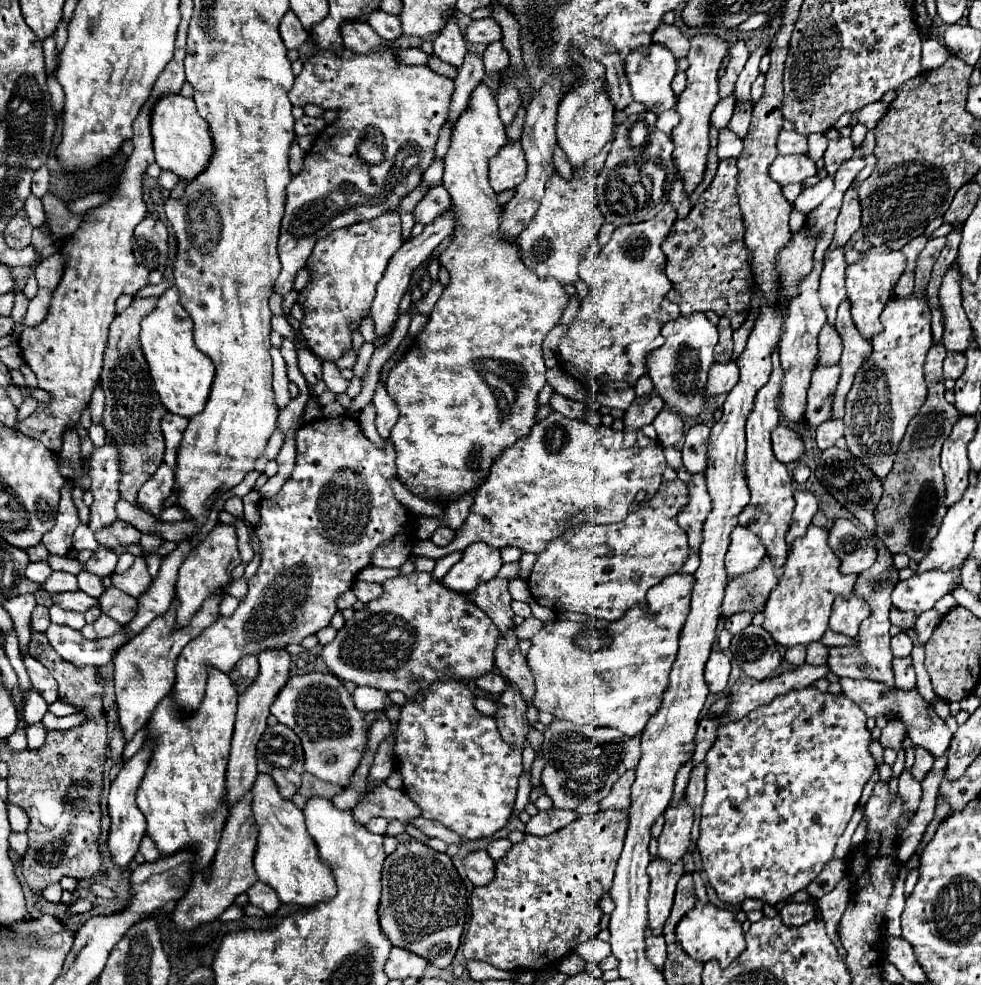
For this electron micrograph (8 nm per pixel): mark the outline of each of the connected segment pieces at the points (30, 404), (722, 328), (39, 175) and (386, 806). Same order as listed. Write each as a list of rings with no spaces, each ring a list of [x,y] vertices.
[[[26,395],[24,401],[22,401],[22,405],[20,405],[20,409],[18,409],[18,419],[26,419],[26,417],[30,417],[30,415],[34,413],[36,407],[38,407],[36,397],[34,397],[34,395]]]
[[[720,319],[718,323],[718,331],[720,331],[720,341],[714,347],[714,359],[718,363],[726,363],[732,357],[732,327],[728,319]]]
[[[42,165],[32,177],[32,193],[36,197],[42,197],[48,191],[48,183],[50,183],[50,173],[48,173],[48,167]]]
[[[376,785],[372,793],[366,793],[364,799],[354,807],[352,815],[356,815],[358,825],[368,825],[372,817],[384,817],[388,821],[398,819],[402,823],[410,823],[420,817],[420,807],[404,793],[390,789],[388,785]]]

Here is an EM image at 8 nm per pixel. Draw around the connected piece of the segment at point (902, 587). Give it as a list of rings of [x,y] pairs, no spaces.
[[[932,569],[916,577],[910,577],[908,581],[900,581],[892,591],[892,595],[900,597],[894,597],[892,603],[894,607],[900,607],[900,611],[916,611],[918,615],[928,609],[934,609],[934,603],[942,599],[946,593],[950,593],[952,581],[958,573],[960,569],[952,569],[948,573]]]

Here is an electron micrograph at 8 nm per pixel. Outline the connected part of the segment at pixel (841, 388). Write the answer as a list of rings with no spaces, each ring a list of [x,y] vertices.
[[[844,299],[838,307],[838,317],[836,317],[836,329],[842,337],[844,343],[844,351],[842,351],[842,359],[840,359],[840,367],[842,367],[842,377],[834,395],[834,407],[832,407],[832,419],[842,419],[844,417],[844,405],[846,405],[846,395],[852,387],[854,381],[854,373],[858,371],[858,367],[862,365],[862,361],[872,353],[872,345],[868,339],[864,339],[850,315],[850,303]]]

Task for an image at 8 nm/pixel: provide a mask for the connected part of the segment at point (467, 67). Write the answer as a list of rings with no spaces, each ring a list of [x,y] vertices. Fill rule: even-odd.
[[[466,53],[464,65],[458,69],[458,77],[454,79],[454,95],[452,95],[452,103],[450,103],[450,117],[448,121],[456,121],[462,113],[462,109],[468,107],[468,97],[472,95],[472,89],[476,85],[480,85],[482,77],[484,77],[484,63],[482,57],[478,57],[476,53]]]

